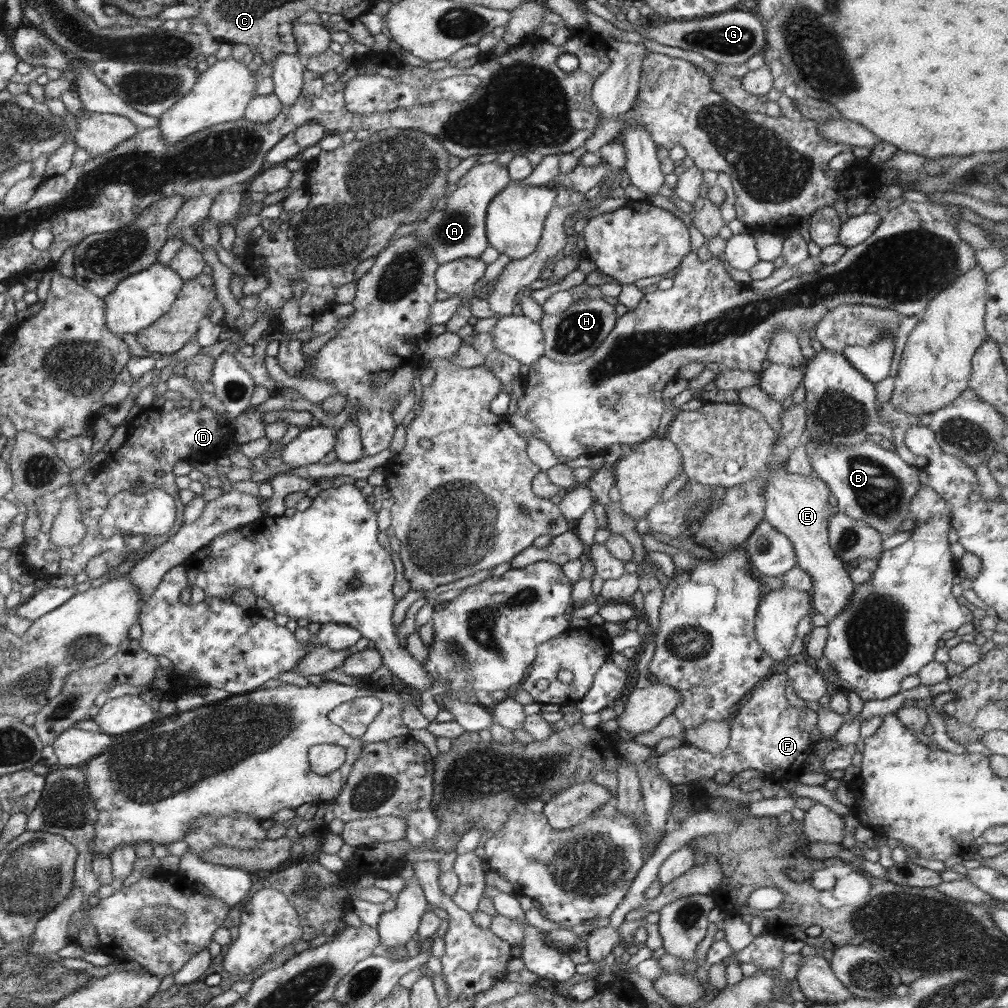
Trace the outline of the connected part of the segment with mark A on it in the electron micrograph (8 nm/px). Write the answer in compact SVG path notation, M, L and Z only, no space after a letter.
M498 162L474 165L459 179L457 189L446 196L446 207L442 211L434 211L430 216L423 217L412 234L430 247L440 265L464 257L480 257L490 246L485 229L488 205L511 181L507 166Z

